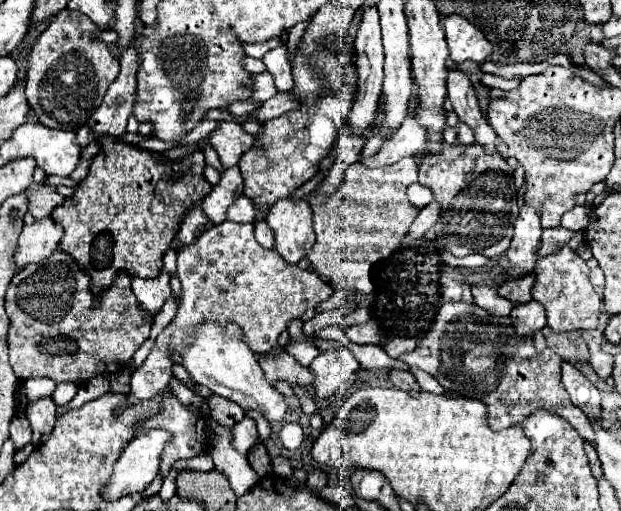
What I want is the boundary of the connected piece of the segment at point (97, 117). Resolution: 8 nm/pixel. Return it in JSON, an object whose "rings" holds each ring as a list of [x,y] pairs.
{"rings":[[[131,43],[131,47],[123,53],[123,57],[119,59],[119,63],[121,63],[121,71],[119,71],[119,75],[117,75],[117,79],[113,81],[113,85],[109,87],[109,91],[107,91],[107,97],[103,99],[103,103],[99,105],[99,109],[93,113],[93,117],[89,119],[89,123],[87,125],[83,125],[79,131],[77,131],[77,135],[75,135],[75,143],[81,147],[81,149],[85,149],[91,141],[95,141],[95,139],[99,139],[99,137],[119,137],[119,135],[123,135],[125,133],[125,125],[127,125],[127,119],[129,119],[129,115],[131,115],[131,109],[133,109],[133,101],[135,101],[135,91],[137,91],[137,79],[135,79],[135,73],[137,73],[137,67],[139,67],[139,63],[137,63],[137,51],[135,51],[135,45]]]}

